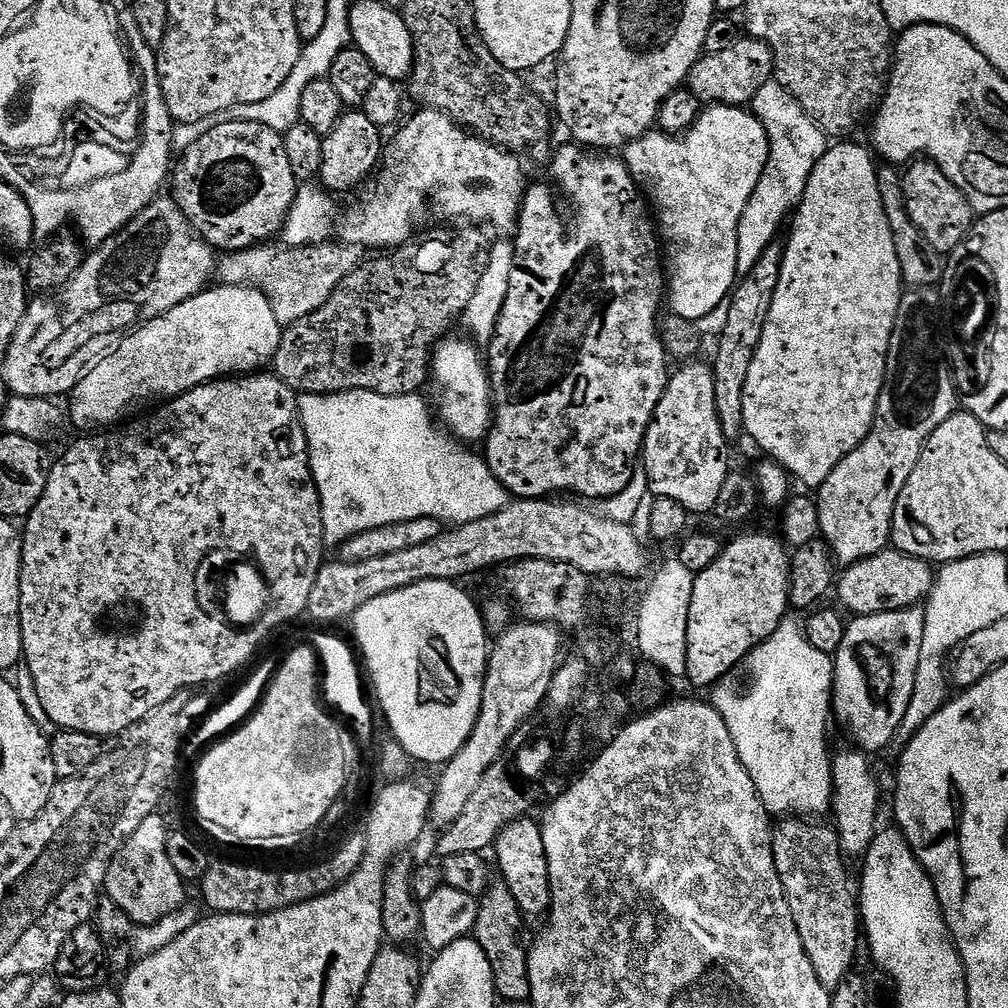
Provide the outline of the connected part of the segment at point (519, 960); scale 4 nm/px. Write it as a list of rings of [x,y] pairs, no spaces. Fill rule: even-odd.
[[[503,882],[489,883],[484,895],[479,897],[478,918],[474,929],[474,939],[480,943],[494,974],[496,995],[505,1002],[531,1001],[531,984],[528,977],[528,952],[520,945],[520,920],[522,913],[510,890]]]

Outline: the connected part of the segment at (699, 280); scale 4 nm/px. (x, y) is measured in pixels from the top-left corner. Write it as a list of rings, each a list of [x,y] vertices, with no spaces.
[[[731,104],[708,106],[683,134],[649,130],[625,144],[622,159],[654,209],[666,253],[666,304],[671,315],[701,322],[729,299],[738,277],[738,226],[768,165],[768,131],[751,111]]]

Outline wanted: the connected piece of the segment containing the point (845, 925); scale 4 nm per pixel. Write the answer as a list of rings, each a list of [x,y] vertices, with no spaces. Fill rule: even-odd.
[[[788,818],[783,822],[777,823],[775,825],[774,831],[772,833],[772,849],[774,850],[774,862],[776,863],[776,869],[778,872],[784,872],[784,879],[781,880],[782,886],[784,887],[784,893],[788,899],[788,905],[790,906],[790,914],[794,918],[794,926],[798,930],[798,934],[804,932],[804,937],[802,938],[802,946],[808,944],[805,948],[806,954],[812,952],[809,956],[810,962],[816,960],[814,966],[814,974],[818,974],[818,982],[822,982],[822,986],[829,990],[835,990],[837,986],[840,985],[841,981],[844,979],[843,976],[847,975],[852,968],[852,963],[858,959],[858,952],[852,948],[852,944],[857,947],[861,947],[862,944],[862,917],[858,911],[858,900],[852,892],[848,889],[848,872],[844,869],[844,856],[840,853],[840,843],[842,843],[841,837],[837,835],[835,831],[831,828],[819,828],[816,824],[808,824],[812,822],[805,822],[800,818]]]

